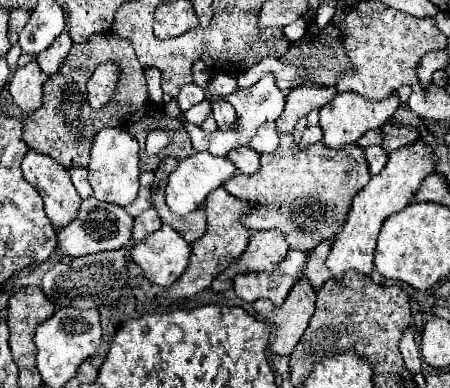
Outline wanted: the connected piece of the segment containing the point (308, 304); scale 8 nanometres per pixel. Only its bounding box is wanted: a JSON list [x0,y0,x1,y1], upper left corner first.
[253,273,315,357]

